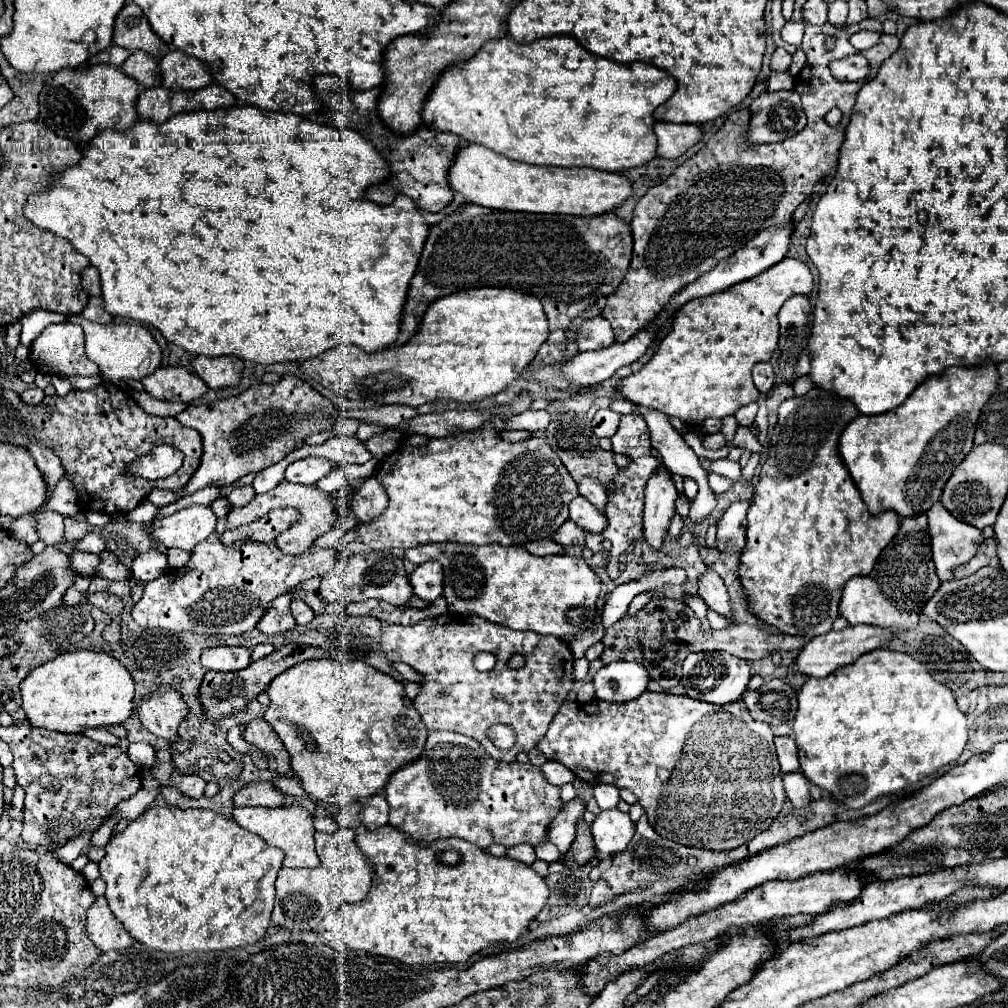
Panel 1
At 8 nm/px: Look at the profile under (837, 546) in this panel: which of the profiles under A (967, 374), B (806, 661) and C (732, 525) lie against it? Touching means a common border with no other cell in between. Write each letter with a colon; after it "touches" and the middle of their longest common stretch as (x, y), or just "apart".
A: touches (853, 478)
B: touches (820, 635)
C: touches (746, 528)

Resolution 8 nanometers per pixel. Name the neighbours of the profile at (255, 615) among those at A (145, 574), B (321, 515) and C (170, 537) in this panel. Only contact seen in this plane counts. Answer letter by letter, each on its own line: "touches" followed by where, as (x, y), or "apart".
A: touches (157, 577)
B: touches (289, 552)
C: touches (201, 542)

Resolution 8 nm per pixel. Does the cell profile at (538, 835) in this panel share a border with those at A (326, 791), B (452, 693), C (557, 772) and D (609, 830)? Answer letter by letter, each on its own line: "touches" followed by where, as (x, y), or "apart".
A: touches (407, 762)
B: touches (476, 740)
C: touches (547, 779)
D: apart

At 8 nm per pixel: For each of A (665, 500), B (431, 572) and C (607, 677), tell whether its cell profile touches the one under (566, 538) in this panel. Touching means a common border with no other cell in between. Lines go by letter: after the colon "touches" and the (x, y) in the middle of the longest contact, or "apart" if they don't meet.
A: apart
B: apart
C: apart

